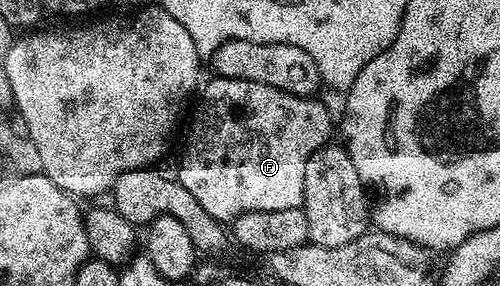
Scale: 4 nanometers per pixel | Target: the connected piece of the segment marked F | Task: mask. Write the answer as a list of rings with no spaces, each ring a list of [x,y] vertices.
[[[211,78],[198,93],[199,105],[187,128],[187,141],[178,153],[181,186],[217,221],[230,222],[249,210],[293,210],[303,203],[305,166],[317,149],[332,139],[331,112],[309,96],[285,94],[252,80]]]

